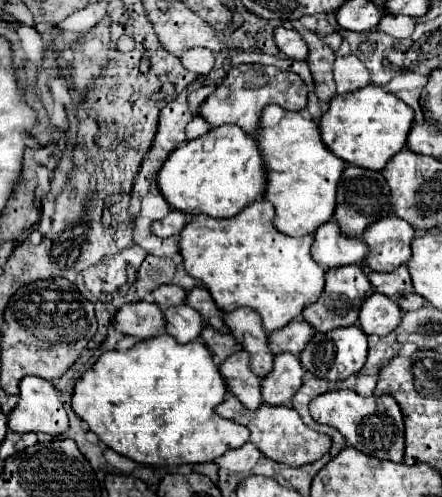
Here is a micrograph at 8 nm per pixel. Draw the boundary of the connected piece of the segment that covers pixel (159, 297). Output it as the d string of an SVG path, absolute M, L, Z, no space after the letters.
M171 283L171 285L159 285L153 291L153 295L155 295L155 301L161 307L169 307L169 305L181 305L181 303L185 303L187 291L183 287L179 287L179 285Z

